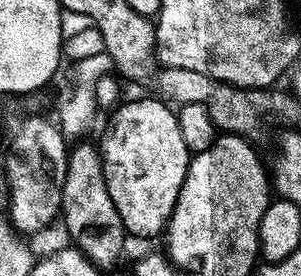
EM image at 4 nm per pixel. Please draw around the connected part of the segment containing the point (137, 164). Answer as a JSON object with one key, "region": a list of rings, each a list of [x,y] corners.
{"region":[[[155,98],[123,101],[113,111],[110,135],[100,146],[108,195],[115,204],[125,233],[138,238],[154,238],[157,234],[159,237],[165,231],[192,157],[184,144],[184,136],[180,136],[177,113],[165,101]]]}

